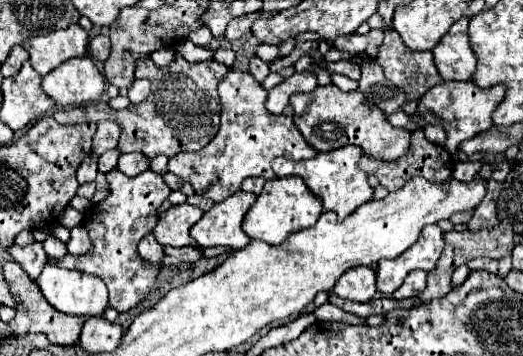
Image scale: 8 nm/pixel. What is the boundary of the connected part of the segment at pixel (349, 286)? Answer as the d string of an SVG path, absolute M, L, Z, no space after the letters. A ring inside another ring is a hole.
M355 267L345 271L335 287L333 293L343 297L343 299L351 299L357 303L367 303L373 299L373 295L377 293L375 287L375 271L371 267Z

